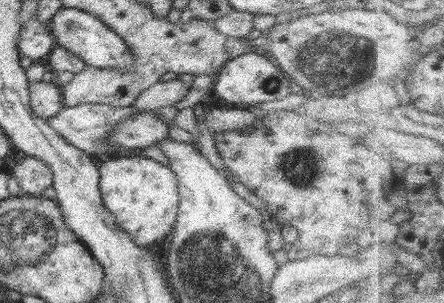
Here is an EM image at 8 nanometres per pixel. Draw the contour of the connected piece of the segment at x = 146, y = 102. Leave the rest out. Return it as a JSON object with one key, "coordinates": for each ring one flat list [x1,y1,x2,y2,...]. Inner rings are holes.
{"coordinates":[[178,79,165,83,159,82,141,93,133,101,131,107,138,110,139,113,144,113,148,110,156,110,156,108,175,106,189,89]]}

